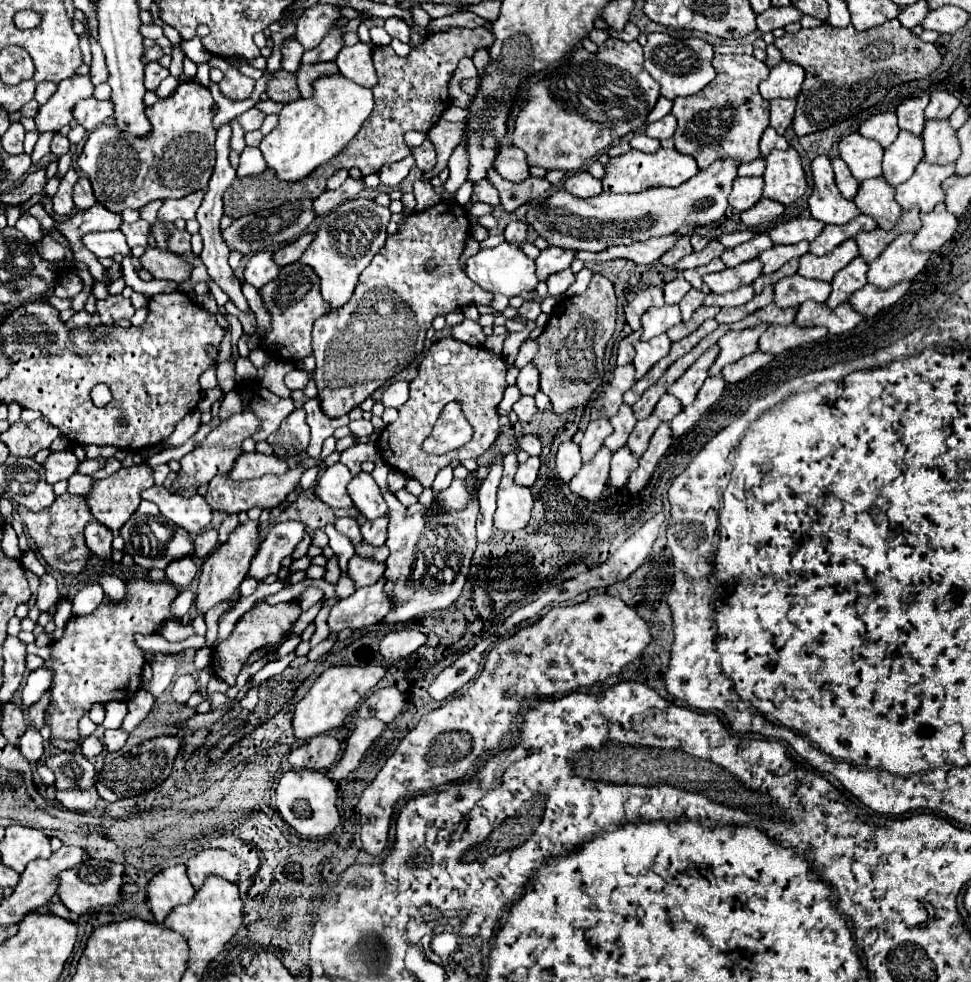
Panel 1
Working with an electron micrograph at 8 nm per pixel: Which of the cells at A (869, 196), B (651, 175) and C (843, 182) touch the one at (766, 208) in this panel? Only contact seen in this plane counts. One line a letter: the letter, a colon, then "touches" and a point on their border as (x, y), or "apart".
A: apart
B: apart
C: apart

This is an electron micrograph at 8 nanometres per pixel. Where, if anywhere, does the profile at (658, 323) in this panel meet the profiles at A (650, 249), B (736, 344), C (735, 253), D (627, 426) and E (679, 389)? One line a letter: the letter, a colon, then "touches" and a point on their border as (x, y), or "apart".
A: apart
B: apart
C: apart
D: apart
E: apart

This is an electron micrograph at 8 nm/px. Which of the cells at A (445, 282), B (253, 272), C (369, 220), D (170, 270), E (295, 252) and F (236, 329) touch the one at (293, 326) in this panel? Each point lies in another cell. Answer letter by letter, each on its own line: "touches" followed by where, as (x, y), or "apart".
A: touches (312, 328)
B: touches (270, 280)
C: touches (319, 282)
D: apart
E: touches (288, 264)
F: apart

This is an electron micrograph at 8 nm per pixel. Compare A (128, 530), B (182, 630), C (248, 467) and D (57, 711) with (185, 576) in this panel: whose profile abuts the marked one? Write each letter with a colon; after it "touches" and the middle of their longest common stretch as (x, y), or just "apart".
A: touches (177, 559)
B: apart
C: apart
D: touches (173, 584)

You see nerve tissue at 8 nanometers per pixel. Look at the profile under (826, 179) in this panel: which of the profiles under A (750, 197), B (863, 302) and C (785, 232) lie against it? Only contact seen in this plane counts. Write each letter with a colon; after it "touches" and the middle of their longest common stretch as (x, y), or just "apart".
A: apart
B: apart
C: touches (818, 219)

